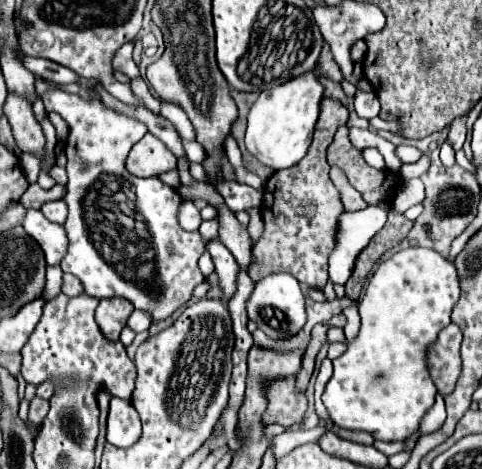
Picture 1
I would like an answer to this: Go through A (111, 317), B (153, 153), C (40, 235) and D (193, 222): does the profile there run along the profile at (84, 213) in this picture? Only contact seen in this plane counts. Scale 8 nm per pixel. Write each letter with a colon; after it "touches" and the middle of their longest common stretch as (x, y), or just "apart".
A: touches (122, 298)
B: touches (126, 159)
C: touches (67, 242)
D: touches (178, 221)

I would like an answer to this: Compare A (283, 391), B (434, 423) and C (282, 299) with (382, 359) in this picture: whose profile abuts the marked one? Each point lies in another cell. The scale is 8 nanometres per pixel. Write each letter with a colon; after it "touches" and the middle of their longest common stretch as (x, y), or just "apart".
A: apart
B: touches (426, 412)
C: apart

